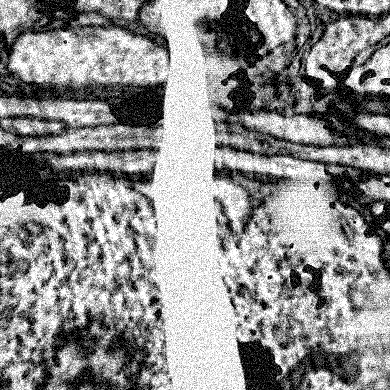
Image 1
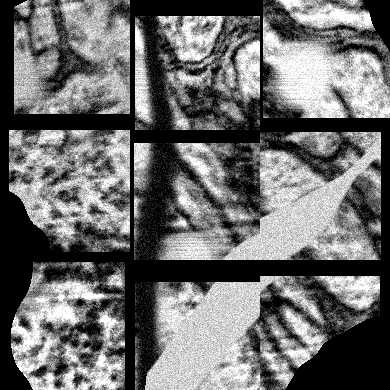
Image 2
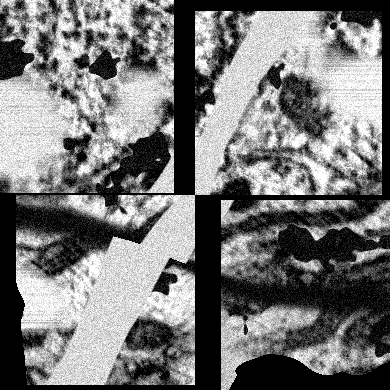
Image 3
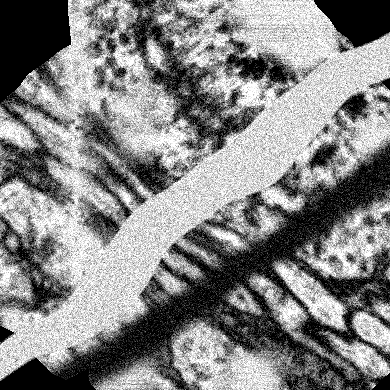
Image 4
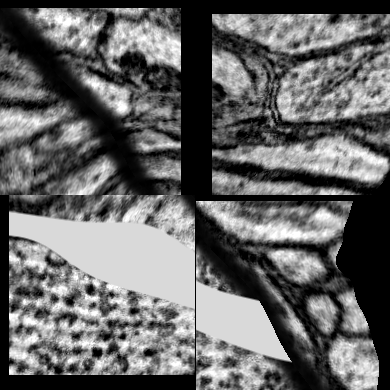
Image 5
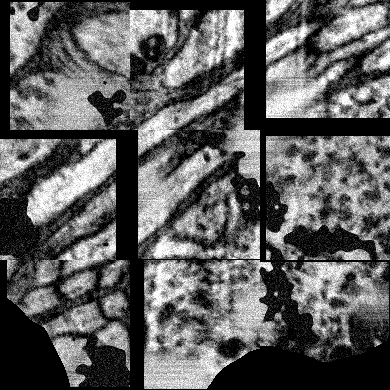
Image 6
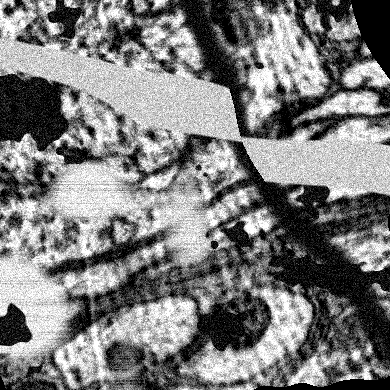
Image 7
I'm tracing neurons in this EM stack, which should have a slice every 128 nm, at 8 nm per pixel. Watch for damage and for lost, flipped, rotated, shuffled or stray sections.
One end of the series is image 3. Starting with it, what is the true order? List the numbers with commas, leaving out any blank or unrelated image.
3, 7, 4, 2, 1, 5, 6

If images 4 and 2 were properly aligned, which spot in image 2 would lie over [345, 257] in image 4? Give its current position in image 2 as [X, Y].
[82, 78]

